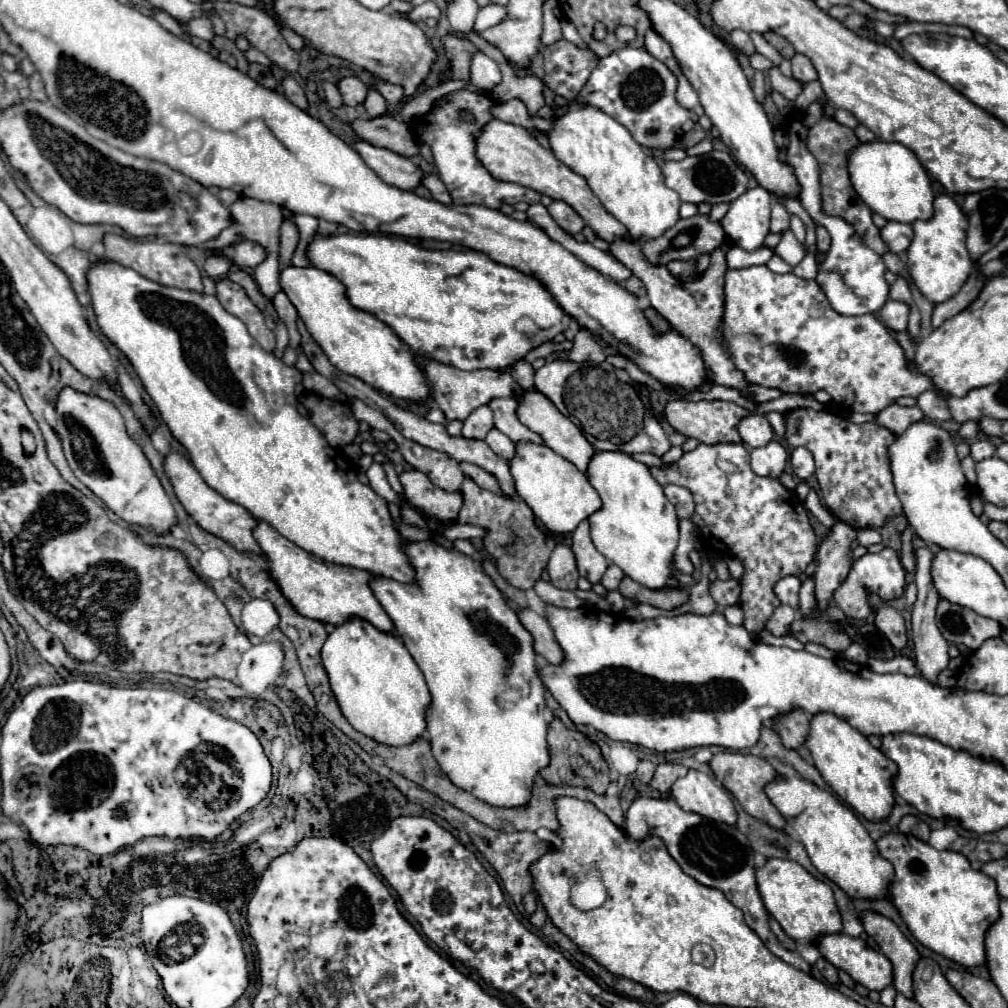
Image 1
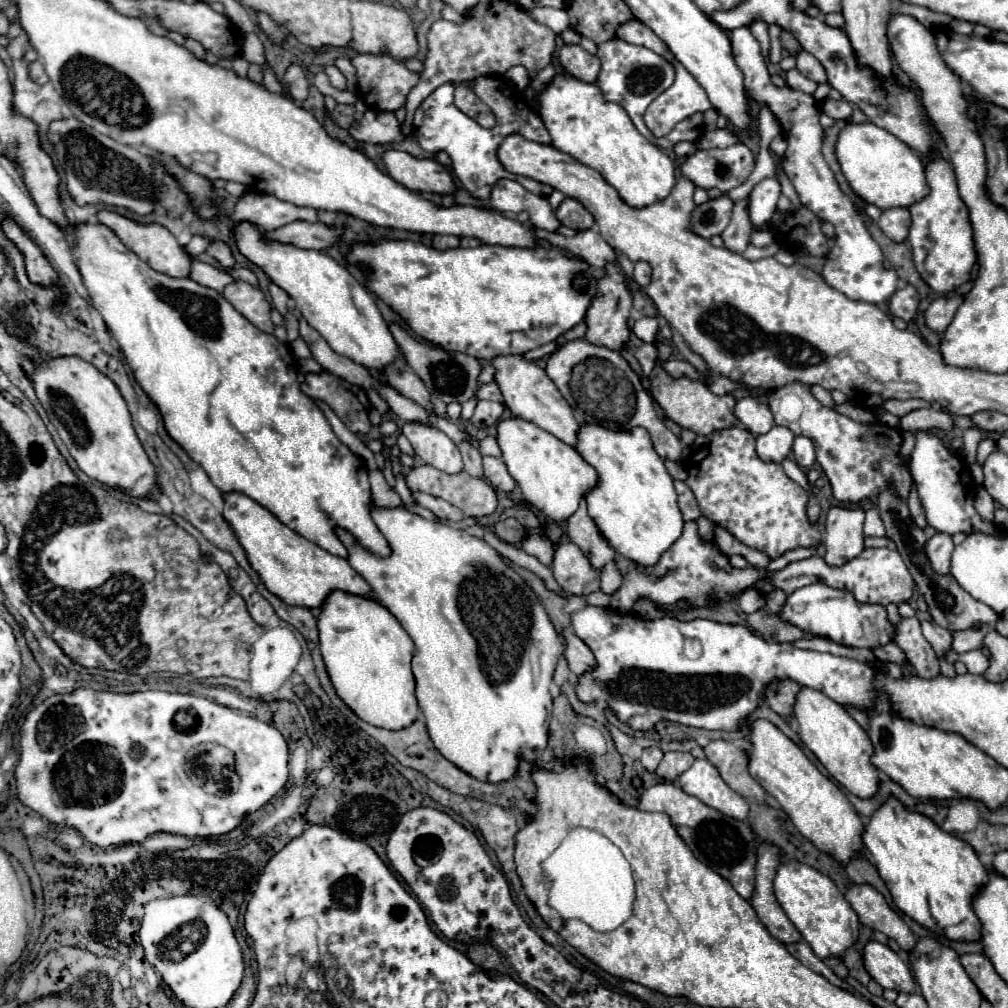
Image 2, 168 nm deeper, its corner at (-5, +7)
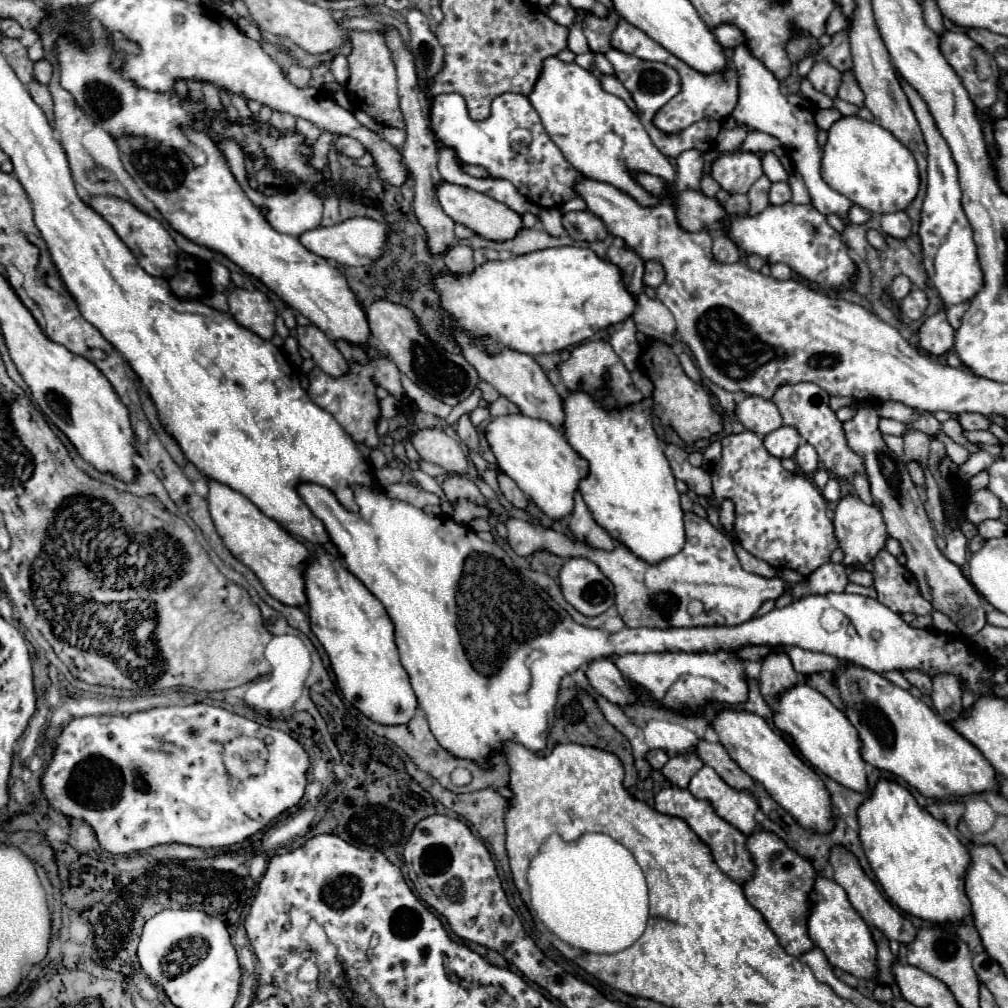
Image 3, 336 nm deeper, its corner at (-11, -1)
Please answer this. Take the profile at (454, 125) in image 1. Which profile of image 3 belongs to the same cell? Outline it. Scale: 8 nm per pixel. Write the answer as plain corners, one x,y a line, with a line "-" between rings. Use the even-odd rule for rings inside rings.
507,92
497,96
491,104
491,116
483,122
475,122
469,118
463,96
439,94
431,102
431,130
441,146
455,150
455,156
461,164
483,166
489,172
489,178
509,180
527,200
541,208
561,208
567,200
575,198
573,184
581,178
581,174
563,158
561,150
551,142
535,108
523,94
-
517,128
527,130
531,136
531,140
527,142
527,150
517,150
513,146
511,134

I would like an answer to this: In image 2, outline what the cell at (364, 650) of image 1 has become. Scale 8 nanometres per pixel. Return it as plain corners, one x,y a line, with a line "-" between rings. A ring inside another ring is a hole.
333,590
317,616
319,648
337,696
367,724
399,730
419,716
415,678
411,676
413,644
401,624
377,600

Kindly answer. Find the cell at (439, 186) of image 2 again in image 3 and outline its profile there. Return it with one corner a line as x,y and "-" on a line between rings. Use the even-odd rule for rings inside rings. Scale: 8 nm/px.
441,180
437,184
437,198
439,198
439,204
441,204
441,208
445,210
445,214
449,218
453,218
455,222
463,222
471,232
477,232
483,238
503,242
503,240
513,238
515,232
521,228
521,216
517,216
505,204
499,204
499,202
491,200
489,196
479,194
479,192
475,192
471,188
449,184
447,180

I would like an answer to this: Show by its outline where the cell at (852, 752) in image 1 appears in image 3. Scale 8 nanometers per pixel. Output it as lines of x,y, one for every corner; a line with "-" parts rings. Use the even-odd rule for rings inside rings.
797,684
791,690
783,692
777,698
777,712
775,712
775,726
787,732
797,750
809,760
813,768
827,774
841,786
865,792
867,790
867,774
865,774
865,760
861,756
861,738
845,712
837,710
821,692
811,688
809,684

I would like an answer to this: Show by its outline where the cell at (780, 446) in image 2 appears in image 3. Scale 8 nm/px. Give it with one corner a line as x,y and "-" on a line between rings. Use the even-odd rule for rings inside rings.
781,426
775,432
771,432
769,436
765,436
765,448
771,456
783,460
783,458
793,458
797,448
801,444
801,436
795,428
789,426

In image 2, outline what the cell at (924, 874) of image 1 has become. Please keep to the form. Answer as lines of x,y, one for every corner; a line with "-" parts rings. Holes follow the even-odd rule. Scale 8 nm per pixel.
895,796
871,814
861,838
901,912
933,934
941,934
943,928
949,940
979,940
979,918
971,908
971,898
987,882
987,870
967,842
941,830
931,818
907,810

